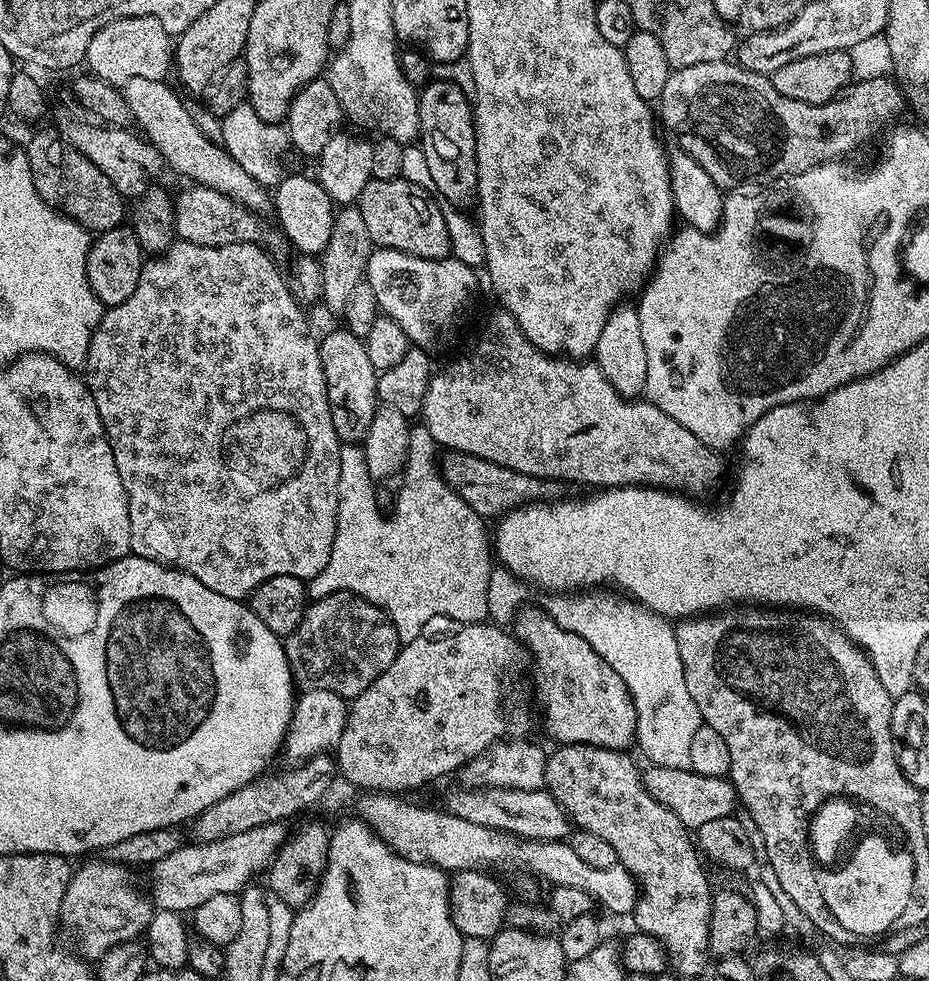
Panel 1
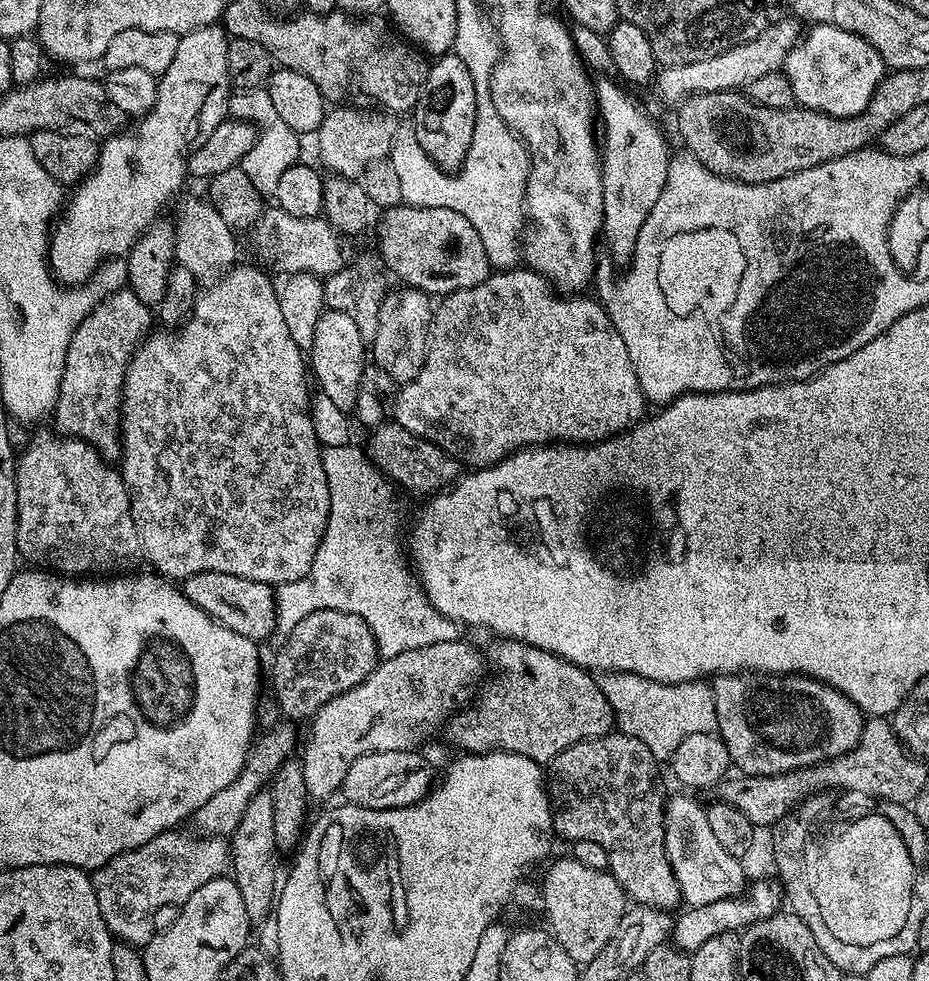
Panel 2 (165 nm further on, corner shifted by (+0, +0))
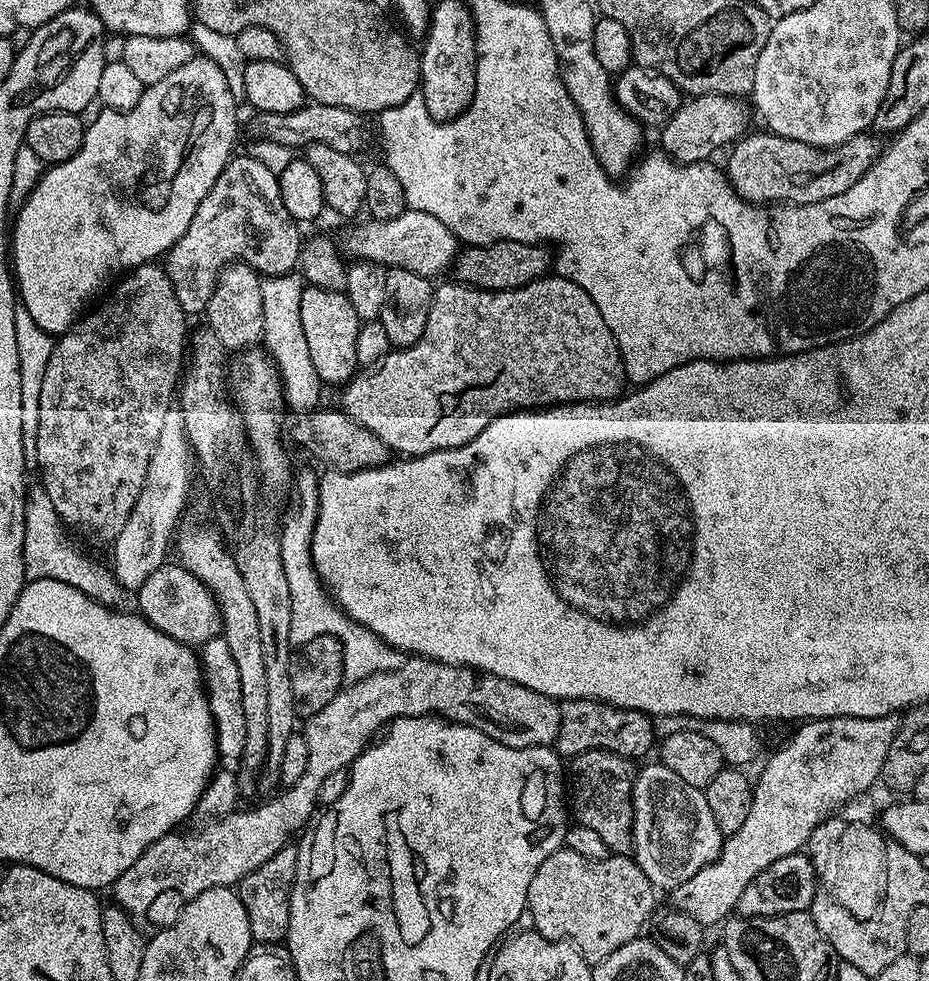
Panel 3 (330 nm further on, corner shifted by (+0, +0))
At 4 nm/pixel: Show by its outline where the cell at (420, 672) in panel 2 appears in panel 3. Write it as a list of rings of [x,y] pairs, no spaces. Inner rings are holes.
[[[417,655],[405,660],[408,660],[405,664],[397,663],[383,672],[370,674],[370,678],[362,678],[349,686],[341,687],[336,696],[330,698],[330,702],[326,702],[322,710],[318,710],[318,714],[307,717],[305,724],[308,725],[305,728],[303,725],[302,735],[306,738],[306,747],[310,750],[306,762],[308,769],[306,774],[302,774],[302,778],[298,778],[298,782],[287,785],[277,800],[272,800],[261,808],[248,808],[245,812],[233,810],[227,816],[208,822],[205,828],[200,828],[197,832],[188,832],[185,836],[169,834],[158,838],[158,842],[148,847],[142,858],[138,858],[134,866],[130,866],[130,870],[126,870],[126,874],[122,874],[122,878],[118,878],[112,885],[110,892],[111,895],[116,895],[115,903],[119,908],[130,917],[144,918],[154,898],[166,890],[178,890],[183,896],[191,898],[202,894],[202,890],[239,885],[240,880],[246,878],[246,874],[258,870],[262,862],[268,862],[278,850],[291,841],[288,839],[308,819],[311,821],[317,815],[320,804],[318,790],[322,790],[322,781],[334,774],[334,770],[345,770],[352,765],[365,748],[373,743],[374,737],[385,725],[403,716],[437,715],[452,724],[465,724],[474,730],[482,730],[482,734],[515,748],[542,748],[555,745],[556,735],[560,729],[561,705],[546,694],[538,694],[506,678],[491,676],[489,672],[473,671],[465,668],[463,664],[447,664],[441,660],[428,660],[425,656]]]

